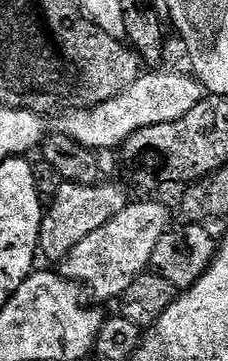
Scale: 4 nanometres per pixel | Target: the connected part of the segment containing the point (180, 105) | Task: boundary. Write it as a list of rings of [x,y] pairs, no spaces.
[[[150,70],[147,76],[146,73],[139,75],[138,81],[132,86],[128,86],[128,90],[124,90],[119,96],[108,102],[98,104],[95,108],[79,108],[71,111],[67,115],[71,116],[60,126],[61,131],[86,148],[93,150],[117,149],[129,136],[136,134],[136,130],[144,130],[148,126],[156,126],[164,122],[176,122],[176,118],[184,118],[184,114],[188,114],[188,110],[192,110],[192,106],[196,106],[204,99],[203,85],[193,75],[185,76],[182,72],[158,71],[162,70]]]

